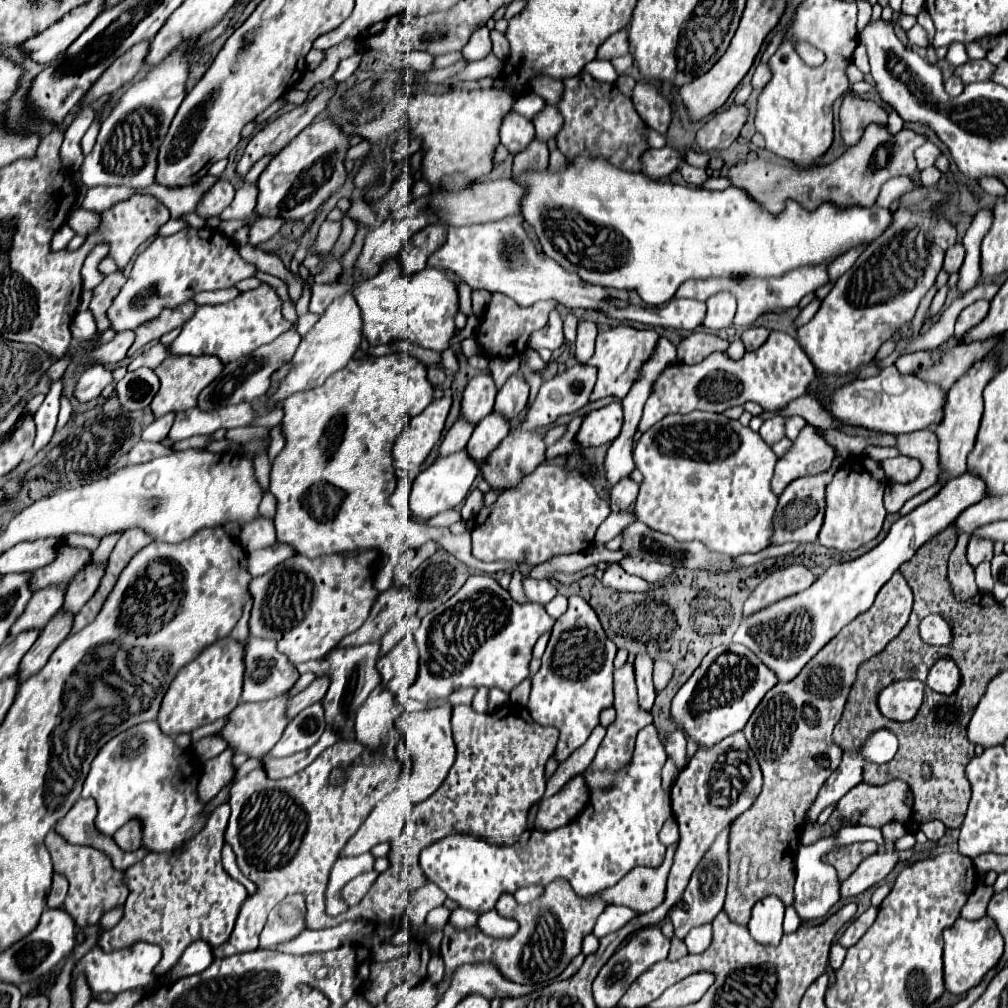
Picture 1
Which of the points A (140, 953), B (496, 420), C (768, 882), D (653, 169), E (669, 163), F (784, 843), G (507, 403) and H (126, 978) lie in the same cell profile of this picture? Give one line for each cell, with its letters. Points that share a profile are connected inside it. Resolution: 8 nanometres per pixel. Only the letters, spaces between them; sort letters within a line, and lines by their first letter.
A H
B
C F
D E
G

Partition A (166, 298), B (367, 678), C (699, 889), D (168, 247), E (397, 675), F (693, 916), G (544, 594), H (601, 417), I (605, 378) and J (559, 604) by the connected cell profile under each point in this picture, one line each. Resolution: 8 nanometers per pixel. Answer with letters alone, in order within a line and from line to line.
A D
B
C F
E
G
H
I
J

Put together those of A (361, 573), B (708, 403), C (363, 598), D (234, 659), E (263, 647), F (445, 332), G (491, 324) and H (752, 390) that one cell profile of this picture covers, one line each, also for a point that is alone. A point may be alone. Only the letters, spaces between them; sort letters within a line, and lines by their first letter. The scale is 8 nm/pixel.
A C
B H
D
E
F
G

